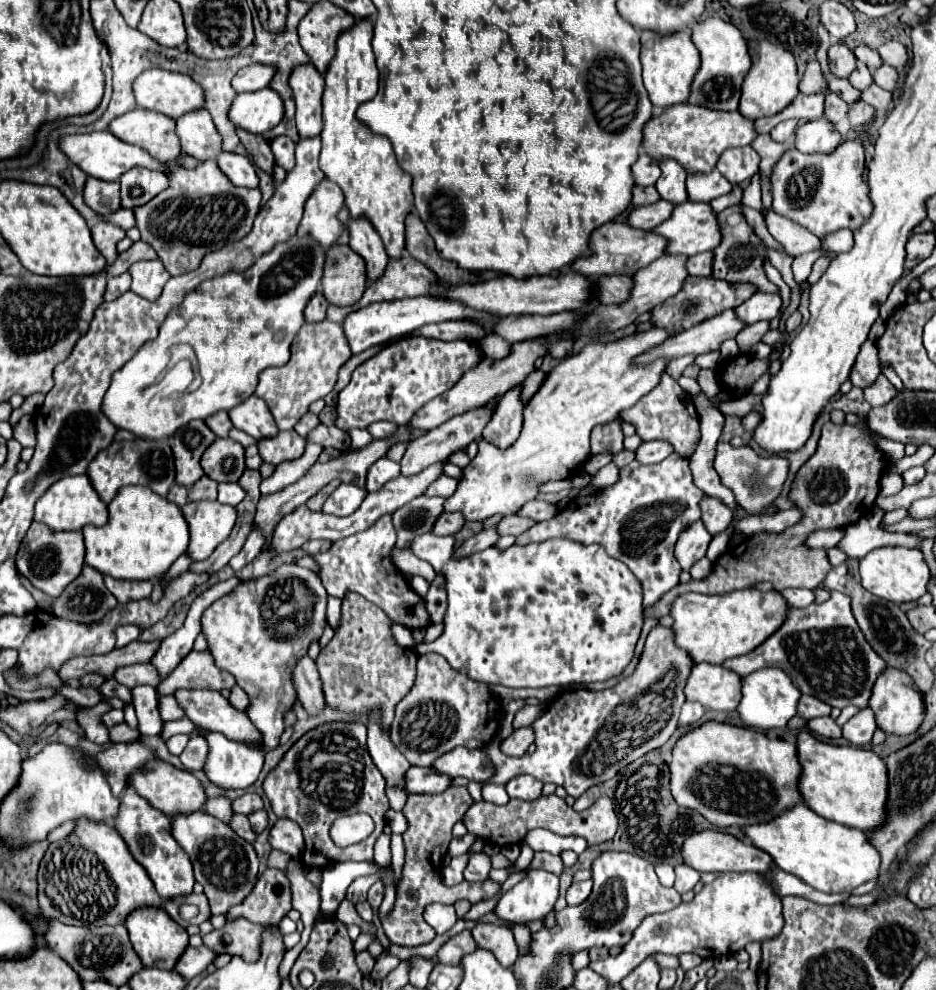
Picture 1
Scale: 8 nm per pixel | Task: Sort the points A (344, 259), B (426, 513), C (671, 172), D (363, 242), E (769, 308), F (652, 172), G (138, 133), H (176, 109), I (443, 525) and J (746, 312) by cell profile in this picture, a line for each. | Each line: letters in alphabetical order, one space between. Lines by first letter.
A
B
C
D
E J
F
G
H
I

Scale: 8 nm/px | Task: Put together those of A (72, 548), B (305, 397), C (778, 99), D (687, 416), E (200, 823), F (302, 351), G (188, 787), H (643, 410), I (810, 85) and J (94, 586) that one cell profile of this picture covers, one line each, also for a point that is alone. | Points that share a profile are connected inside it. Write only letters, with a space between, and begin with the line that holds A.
A
B F
C
D H
E
G
I
J

